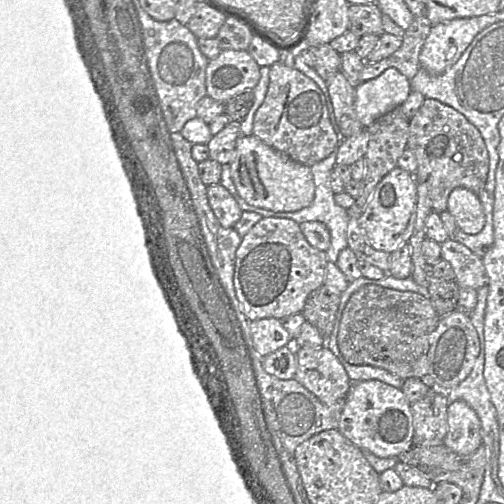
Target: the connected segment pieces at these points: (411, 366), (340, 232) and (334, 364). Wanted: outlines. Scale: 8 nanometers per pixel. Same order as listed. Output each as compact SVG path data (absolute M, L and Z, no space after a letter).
M365 284L350 295L340 320L337 344L352 365L385 369L402 380L428 373L430 335L440 317L425 291L409 292Z
M338 145L336 149L333 149L332 153L325 159L315 163L311 166L311 171L313 174L314 184L315 184L315 195L312 203L300 210L292 211L292 212L274 212L268 209L252 206L248 204L238 193L235 184L231 177L231 166L230 164L223 164L222 165L222 173L220 184L224 186L234 197L237 204L241 208L243 212L255 212L261 215L263 218L266 217L274 217L274 218L286 218L292 219L296 223L300 224L306 221L316 221L323 223L329 230L330 233L330 246L326 250L326 257L328 262L336 263L338 260L338 256L340 252L348 247L347 245L347 227L349 222L349 216L347 213L347 209L342 208L341 206L337 205L334 200L334 192L330 186L330 174L333 171L336 165L336 157L338 150L341 145Z
M326 346L296 348L294 378L326 405L343 403L352 382L343 365Z

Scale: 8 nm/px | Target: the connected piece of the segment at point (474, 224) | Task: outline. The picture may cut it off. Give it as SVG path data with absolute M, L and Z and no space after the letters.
M455 188L448 197L447 211L454 217L457 227L466 234L476 235L485 225L485 214L478 196L466 188Z

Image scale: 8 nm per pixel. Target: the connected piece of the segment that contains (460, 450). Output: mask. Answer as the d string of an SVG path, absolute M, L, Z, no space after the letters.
M455 400L447 406L447 432L443 443L459 455L469 455L482 444L480 420L463 400Z

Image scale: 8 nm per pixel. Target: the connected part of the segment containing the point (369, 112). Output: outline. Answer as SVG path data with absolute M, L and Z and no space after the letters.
M388 68L379 76L366 82L360 82L355 88L355 111L364 128L373 124L378 118L392 109L401 106L409 96L411 80L396 68Z

